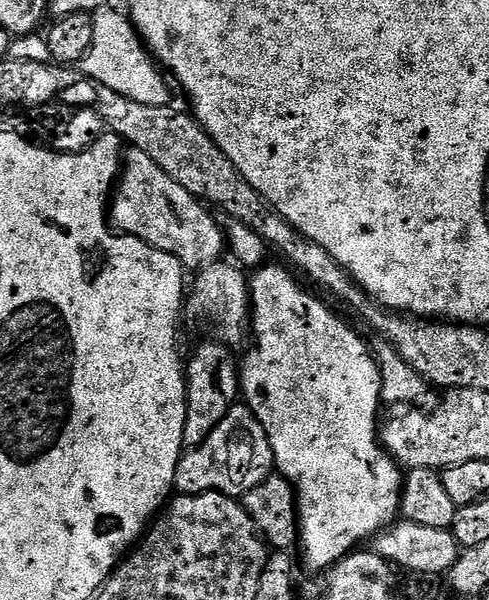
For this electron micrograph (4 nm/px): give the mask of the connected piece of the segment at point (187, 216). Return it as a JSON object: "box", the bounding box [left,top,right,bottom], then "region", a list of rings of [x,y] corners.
{"box":[108,148,224,268],"region":[[[133,148],[125,151],[120,177],[108,206],[108,218],[115,231],[130,234],[142,242],[147,242],[152,248],[176,256],[176,260],[180,260],[183,267],[205,268],[219,261],[224,254],[223,229],[209,213],[211,211],[193,194],[189,194],[180,183],[172,180],[172,176],[168,176],[168,172],[164,172],[164,168],[160,168],[160,164],[152,160],[152,156]]]}

